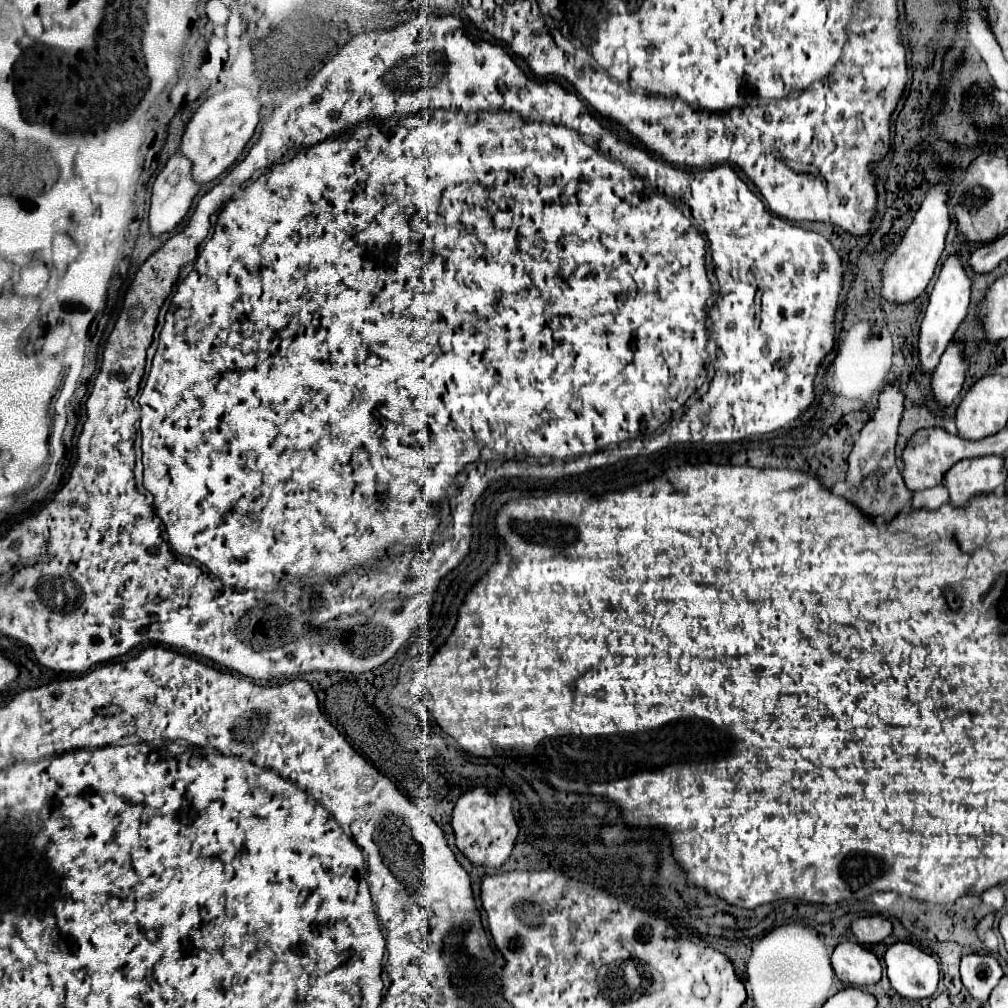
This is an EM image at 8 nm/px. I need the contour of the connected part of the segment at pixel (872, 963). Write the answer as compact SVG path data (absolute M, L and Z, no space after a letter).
M844 940L834 948L832 968L836 976L850 986L876 984L882 976L882 966L876 954L850 940Z

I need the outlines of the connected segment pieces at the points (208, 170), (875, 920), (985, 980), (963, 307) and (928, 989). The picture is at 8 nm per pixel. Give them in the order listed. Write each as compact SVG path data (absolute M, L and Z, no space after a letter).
M230 88L210 96L192 116L182 136L180 152L194 164L194 180L198 184L210 182L226 172L242 154L248 140L254 136L260 118L260 100L248 88Z
M864 916L854 920L850 930L860 944L878 944L892 934L892 924L882 916Z
M968 954L960 960L962 984L976 1000L988 1000L990 992L1002 978L998 960L990 954Z
M950 254L948 260L944 262L940 276L934 284L934 290L930 294L930 302L922 320L922 328L920 328L920 364L926 372L932 372L938 366L940 356L944 354L944 350L948 348L950 340L954 338L956 328L960 326L960 322L966 318L968 314L968 306L970 306L970 292L972 292L972 280L966 274L964 262L962 262L962 254Z
M894 942L884 954L886 972L892 988L910 1000L928 998L936 992L940 970L938 962L908 942Z

